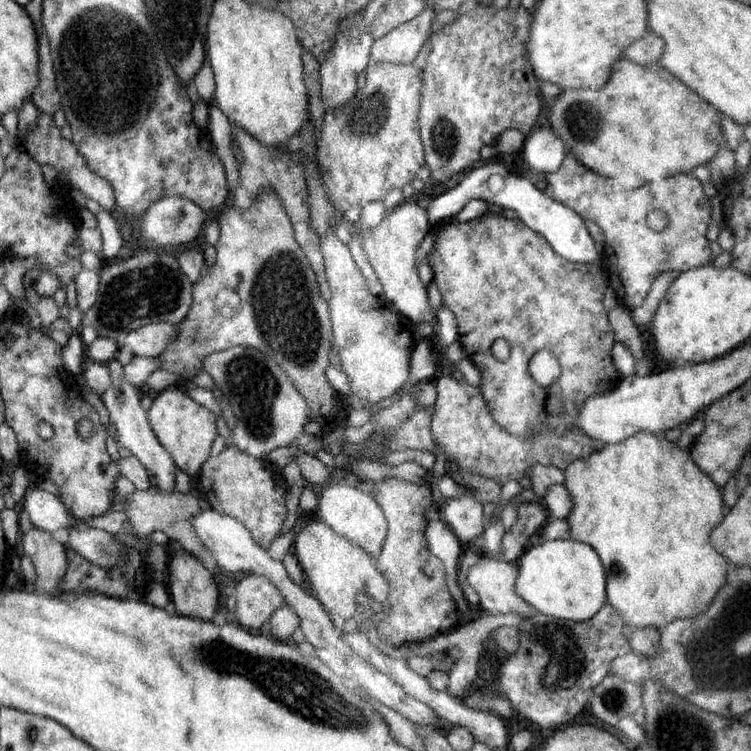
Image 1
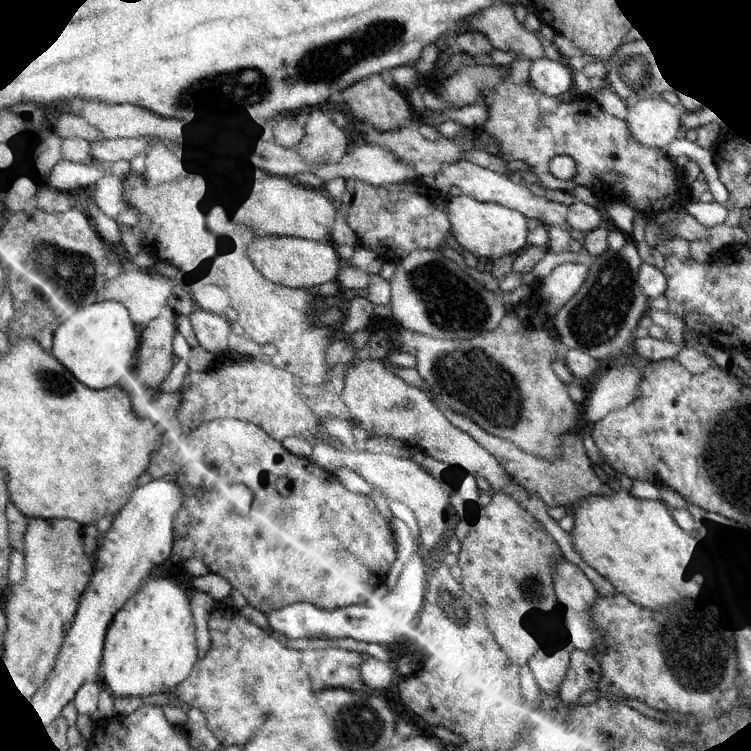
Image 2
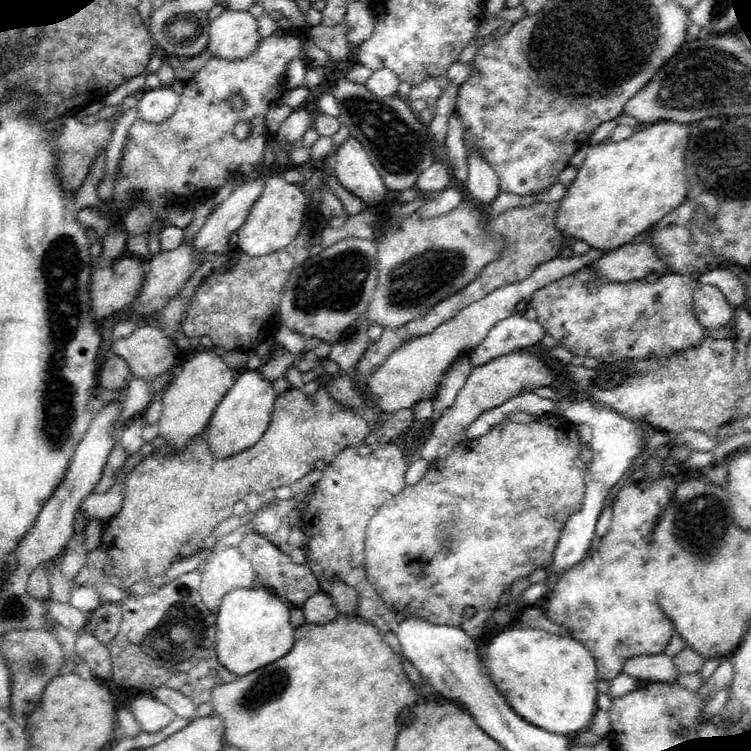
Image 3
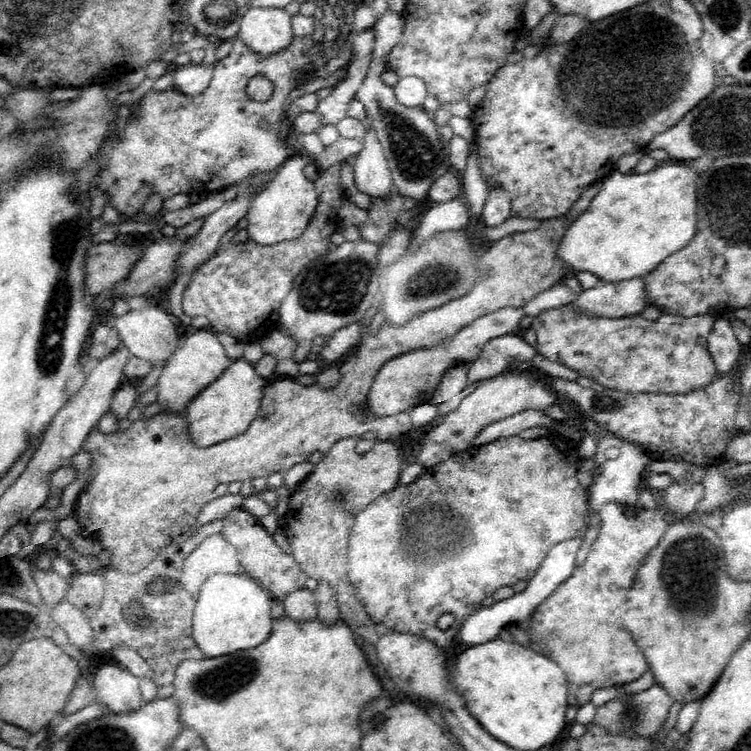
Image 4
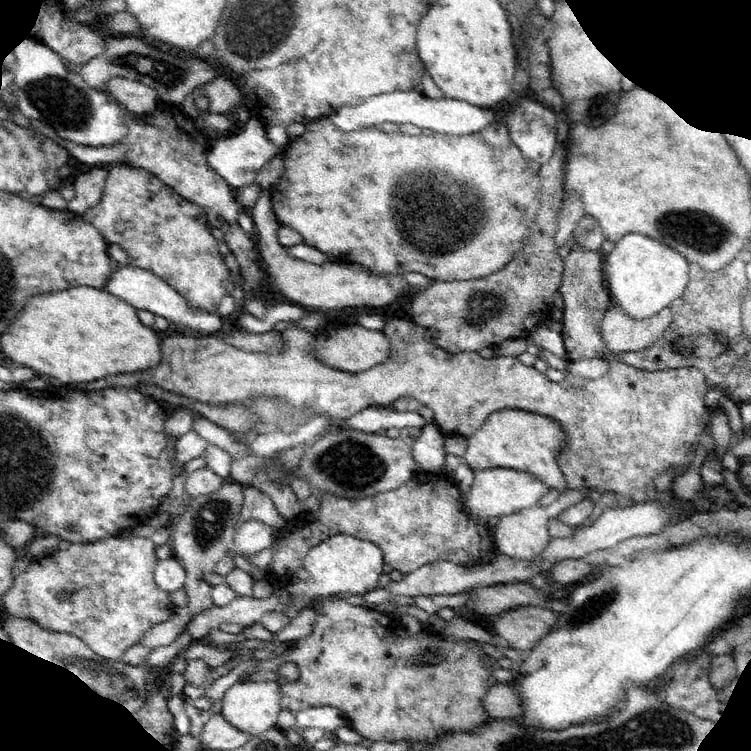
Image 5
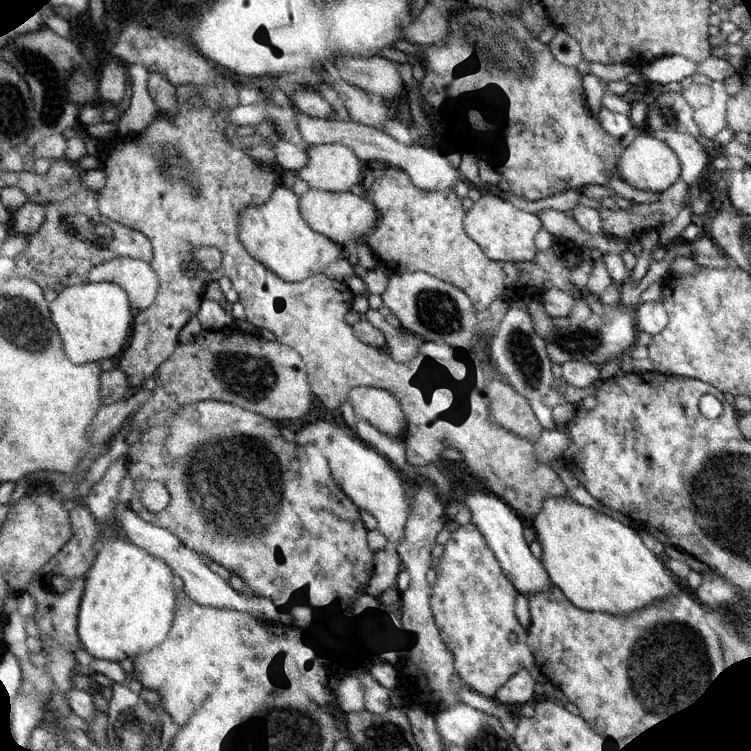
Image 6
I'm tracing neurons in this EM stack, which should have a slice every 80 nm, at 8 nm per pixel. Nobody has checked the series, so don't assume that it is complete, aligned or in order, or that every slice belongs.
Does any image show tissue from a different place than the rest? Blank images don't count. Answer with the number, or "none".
none

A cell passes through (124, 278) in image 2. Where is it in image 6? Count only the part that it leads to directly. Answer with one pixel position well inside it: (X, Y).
(138, 279)

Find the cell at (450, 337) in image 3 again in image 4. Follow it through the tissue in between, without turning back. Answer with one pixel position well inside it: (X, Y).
(409, 380)

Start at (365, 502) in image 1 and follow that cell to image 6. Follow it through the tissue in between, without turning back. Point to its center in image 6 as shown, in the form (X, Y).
(272, 231)

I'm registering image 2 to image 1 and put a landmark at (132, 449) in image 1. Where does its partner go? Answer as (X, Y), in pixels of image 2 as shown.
(515, 180)

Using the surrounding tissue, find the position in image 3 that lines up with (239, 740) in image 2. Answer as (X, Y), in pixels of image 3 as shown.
(669, 628)

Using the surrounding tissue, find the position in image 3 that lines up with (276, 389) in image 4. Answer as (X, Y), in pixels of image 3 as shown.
(285, 397)

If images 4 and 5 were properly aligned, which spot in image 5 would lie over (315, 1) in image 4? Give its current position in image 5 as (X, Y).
(188, 706)

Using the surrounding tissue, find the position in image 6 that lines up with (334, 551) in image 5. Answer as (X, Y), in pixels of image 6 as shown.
(504, 249)

